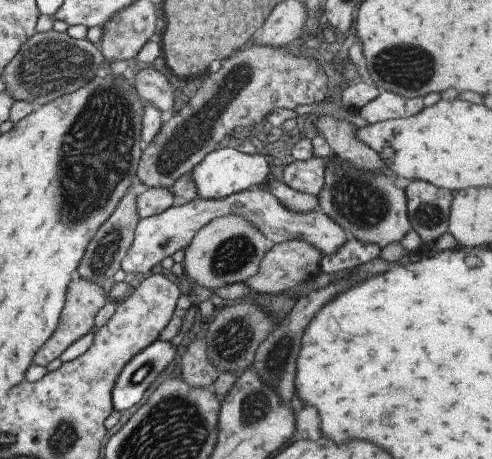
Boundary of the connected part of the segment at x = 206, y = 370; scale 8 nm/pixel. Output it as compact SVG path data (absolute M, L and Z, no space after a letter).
M204 338L190 343L186 353L182 355L182 381L186 381L190 387L200 387L200 389L210 389L210 386L220 373L212 365L206 353L206 343Z

